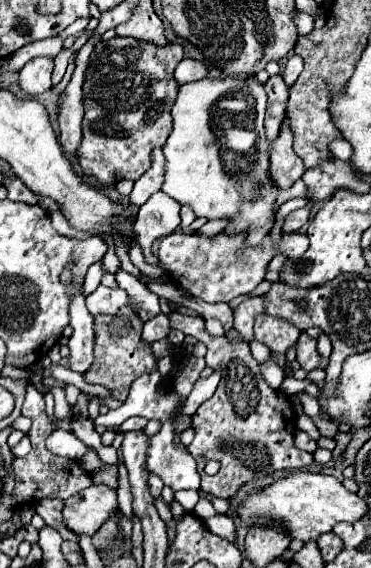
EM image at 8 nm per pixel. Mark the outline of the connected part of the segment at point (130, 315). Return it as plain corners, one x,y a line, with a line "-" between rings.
123,306
119,314
111,318
109,324
103,324
103,328
99,328
95,320
95,362
83,374
85,382
105,386
113,398
123,402
127,398
131,382
143,372
151,372
157,366
151,354
151,346
141,342
141,328
143,328
143,322
135,312
131,312
129,306

